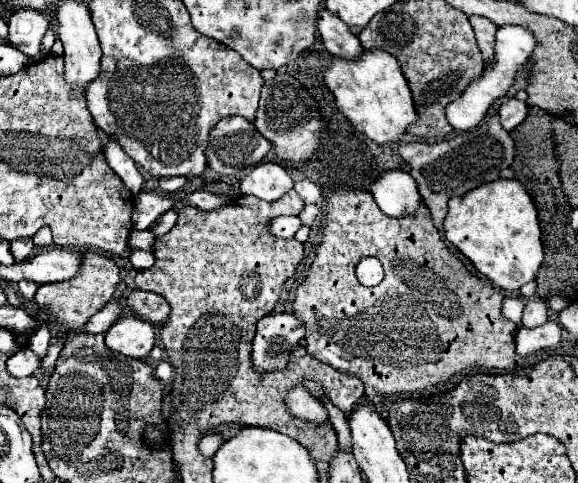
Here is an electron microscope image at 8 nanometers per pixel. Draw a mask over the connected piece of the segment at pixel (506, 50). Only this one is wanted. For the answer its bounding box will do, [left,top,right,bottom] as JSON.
[445,24,537,132]

